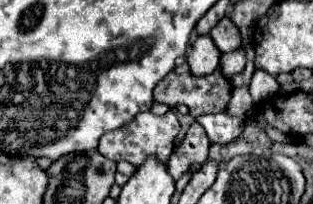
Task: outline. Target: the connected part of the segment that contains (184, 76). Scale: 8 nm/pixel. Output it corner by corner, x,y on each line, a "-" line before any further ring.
179,65
175,67
171,73
167,73
167,77
163,77
163,81
159,81
159,85
155,85
155,93
153,93
157,103
165,103
169,107
177,107
177,105
187,105
189,113
193,117
205,115
205,113
223,113
227,107
227,101
231,97
231,83
221,75
221,71
213,71
211,75
203,75
201,79
191,75
189,65

